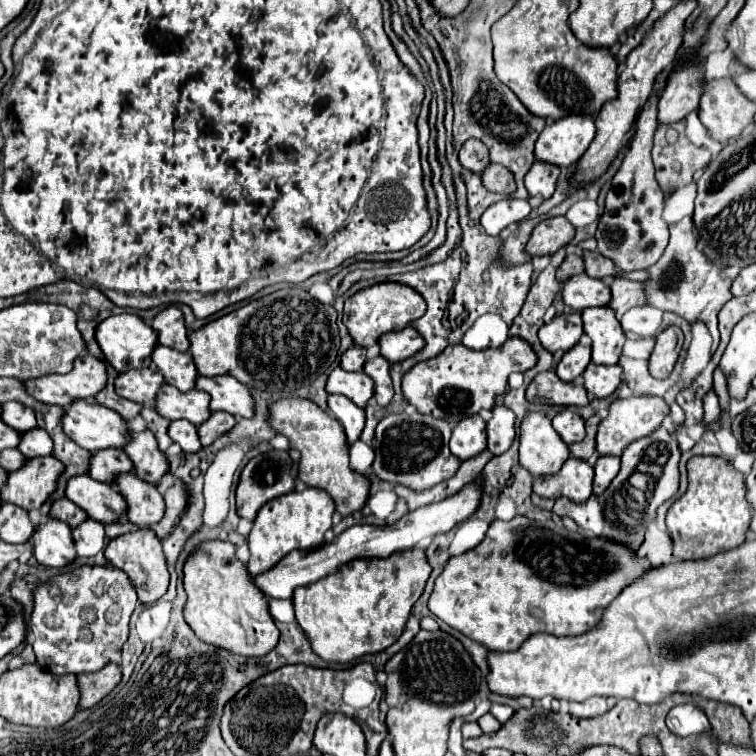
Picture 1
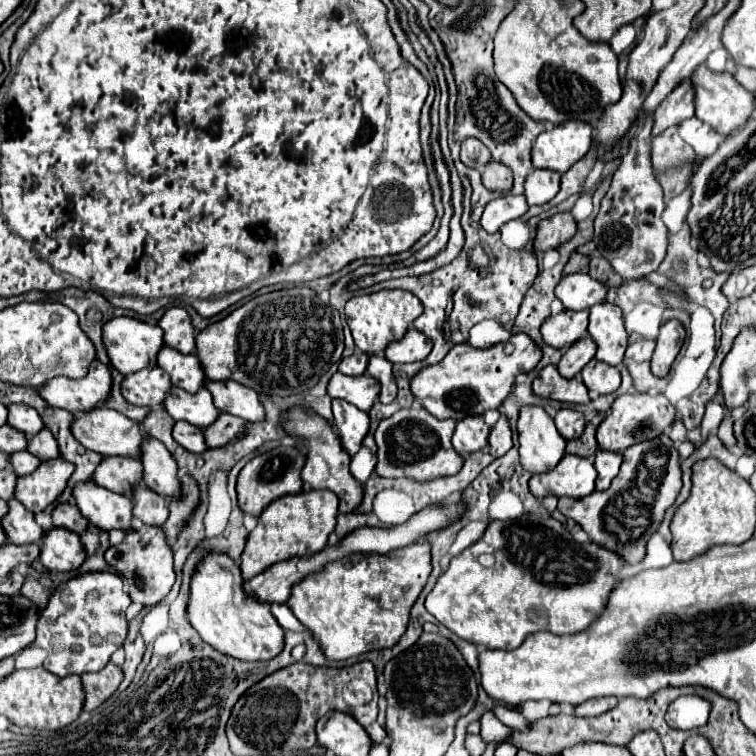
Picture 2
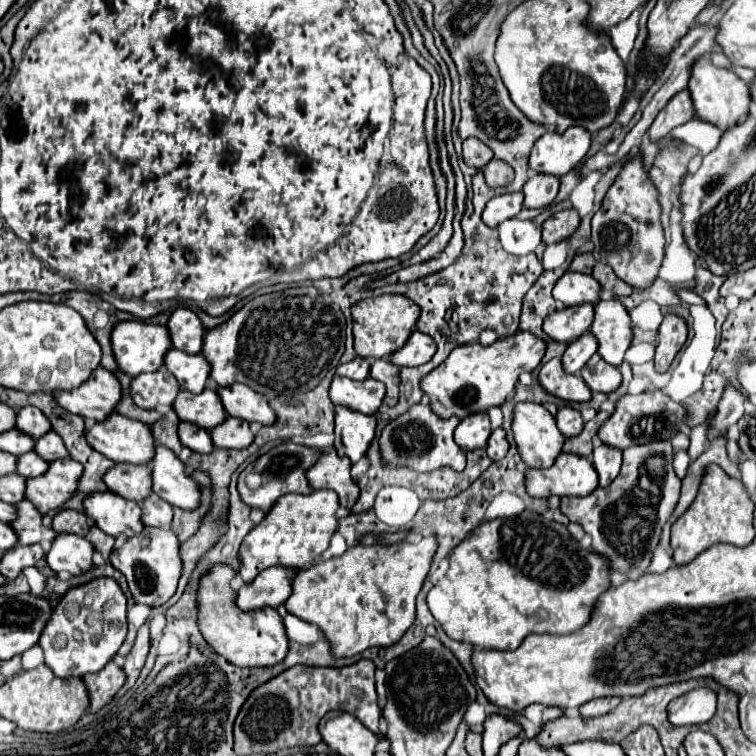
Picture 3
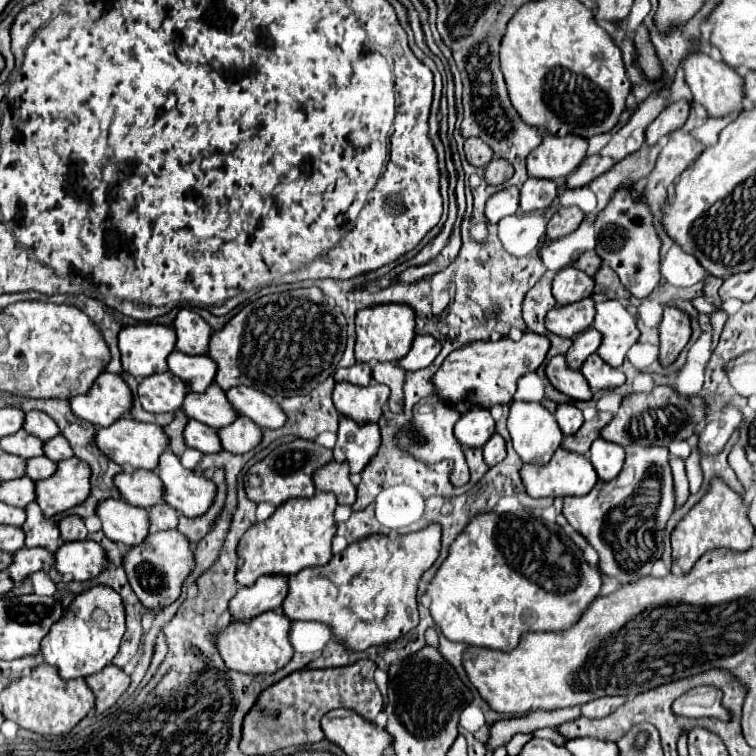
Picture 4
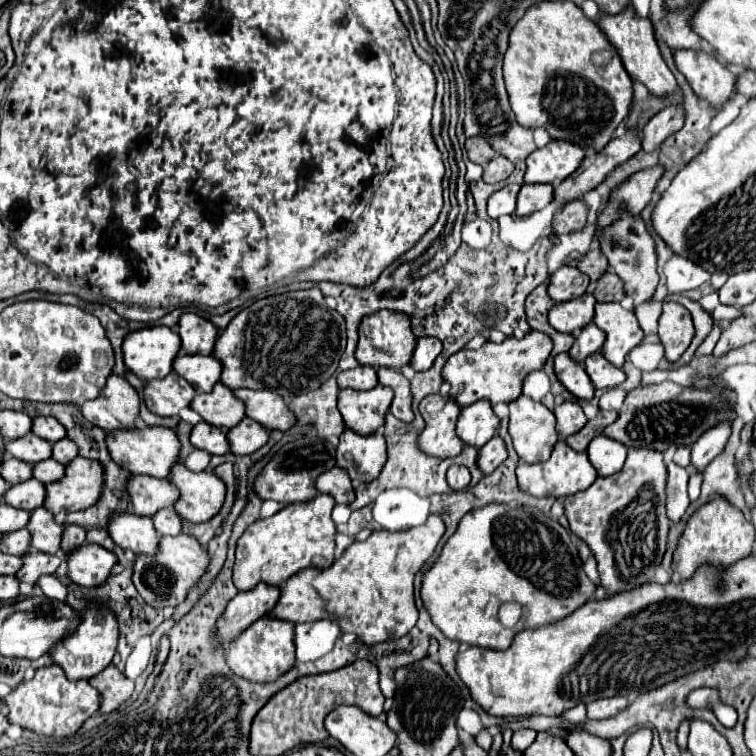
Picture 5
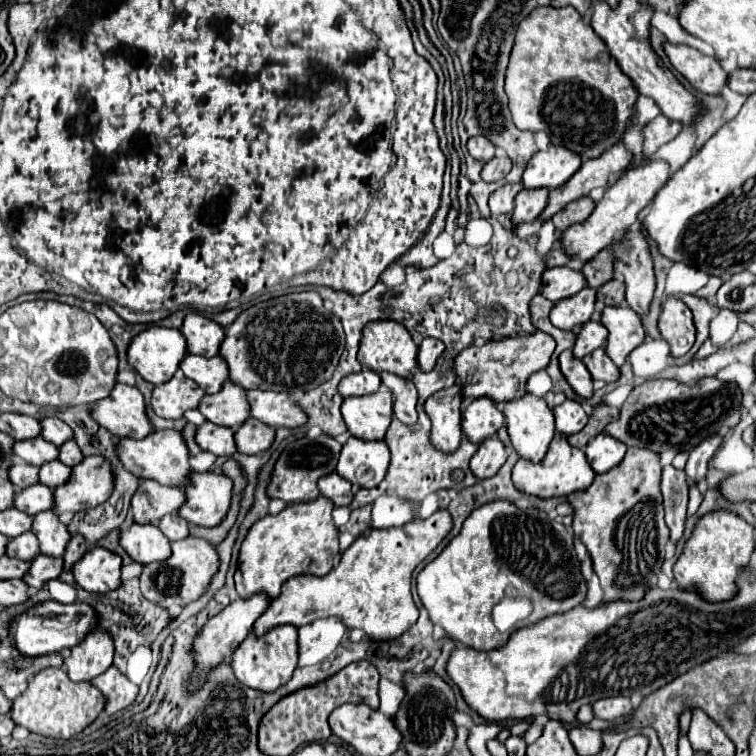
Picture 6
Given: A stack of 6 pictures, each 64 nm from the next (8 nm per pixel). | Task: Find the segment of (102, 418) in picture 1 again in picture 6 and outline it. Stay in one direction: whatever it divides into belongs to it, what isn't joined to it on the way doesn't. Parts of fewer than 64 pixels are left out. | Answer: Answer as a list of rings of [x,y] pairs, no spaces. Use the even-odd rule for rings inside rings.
[[[154,430],[150,436],[142,440],[124,438],[118,444],[118,456],[122,458],[124,468],[136,474],[138,478],[150,478],[164,486],[176,486],[176,488],[186,488],[190,484],[190,474],[192,474],[188,462],[190,452],[182,434],[176,430]]]

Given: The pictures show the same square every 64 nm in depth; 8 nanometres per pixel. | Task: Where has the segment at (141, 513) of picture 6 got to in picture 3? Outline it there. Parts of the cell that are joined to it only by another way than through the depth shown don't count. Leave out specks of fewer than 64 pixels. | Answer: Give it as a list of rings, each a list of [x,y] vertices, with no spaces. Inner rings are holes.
[[[116,464],[104,474],[104,482],[114,494],[134,502],[142,502],[152,494],[150,466]]]

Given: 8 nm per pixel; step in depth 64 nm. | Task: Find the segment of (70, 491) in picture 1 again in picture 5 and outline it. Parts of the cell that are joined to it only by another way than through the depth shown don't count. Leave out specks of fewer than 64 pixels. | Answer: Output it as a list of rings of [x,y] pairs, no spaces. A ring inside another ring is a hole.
[[[128,512],[114,514],[108,524],[108,532],[122,550],[132,550],[134,554],[146,556],[158,554],[160,536],[154,530],[150,518],[140,518]]]

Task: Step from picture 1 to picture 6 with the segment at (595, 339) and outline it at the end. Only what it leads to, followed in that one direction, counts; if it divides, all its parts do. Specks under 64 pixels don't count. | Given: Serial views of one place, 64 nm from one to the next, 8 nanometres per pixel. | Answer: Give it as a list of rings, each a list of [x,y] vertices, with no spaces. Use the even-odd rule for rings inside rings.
[[[608,306],[604,310],[600,322],[608,328],[606,352],[612,358],[612,362],[620,368],[620,366],[624,366],[628,354],[636,346],[640,346],[646,338],[640,316],[632,308]]]

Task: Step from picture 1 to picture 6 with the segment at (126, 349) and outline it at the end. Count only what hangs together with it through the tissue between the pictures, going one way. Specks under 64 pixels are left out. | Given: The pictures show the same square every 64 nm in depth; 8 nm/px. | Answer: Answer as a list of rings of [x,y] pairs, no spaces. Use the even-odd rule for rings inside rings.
[[[152,326],[134,338],[128,362],[144,380],[158,386],[174,376],[186,354],[186,338],[180,330]]]

